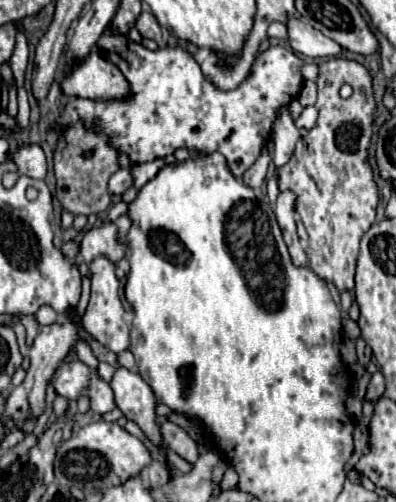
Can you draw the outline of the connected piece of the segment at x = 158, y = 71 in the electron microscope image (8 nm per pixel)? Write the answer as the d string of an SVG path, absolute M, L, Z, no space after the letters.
M106 30L98 40L98 48L122 70L122 74L130 82L130 90L134 94L126 100L112 100L112 102L70 98L70 102L66 104L66 108L58 120L58 128L62 130L68 124L74 124L78 120L84 120L86 126L100 124L102 130L110 136L110 142L120 152L130 156L132 164L152 162L156 158L166 158L168 154L174 154L174 150L178 150L178 148L186 148L190 154L204 154L204 156L208 156L212 152L220 152L226 158L226 164L232 170L232 174L240 178L254 164L254 160L260 156L264 144L268 142L272 122L276 120L278 108L296 100L300 94L300 88L302 88L302 82L304 82L304 78L300 74L302 60L290 48L284 48L284 46L270 46L266 52L260 52L252 64L252 74L232 92L220 92L218 88L214 88L202 76L198 62L180 46L176 46L176 48L164 46L164 48L152 52L152 50L144 48L142 44L128 40L126 36L112 34L110 30Z

